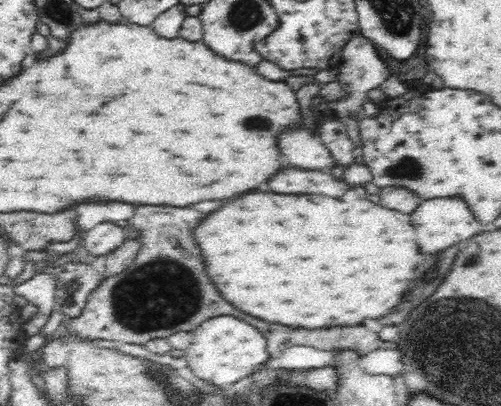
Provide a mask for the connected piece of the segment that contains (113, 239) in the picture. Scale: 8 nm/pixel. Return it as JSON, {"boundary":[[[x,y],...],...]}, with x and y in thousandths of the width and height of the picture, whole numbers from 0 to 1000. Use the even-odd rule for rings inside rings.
{"boundary":[[[204,542],[172,569],[170,613],[188,633],[212,631],[220,618],[246,601],[251,571],[253,559],[240,557],[224,542]]]}

